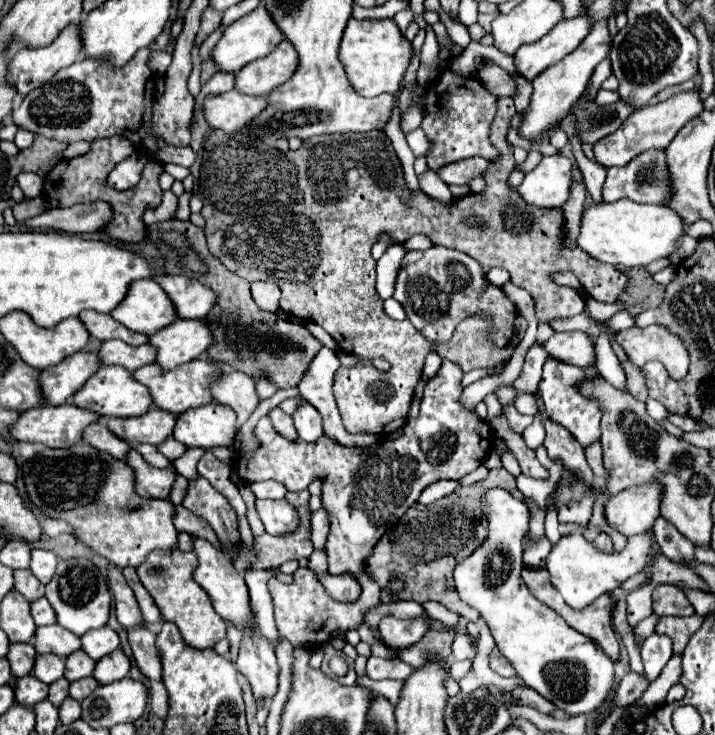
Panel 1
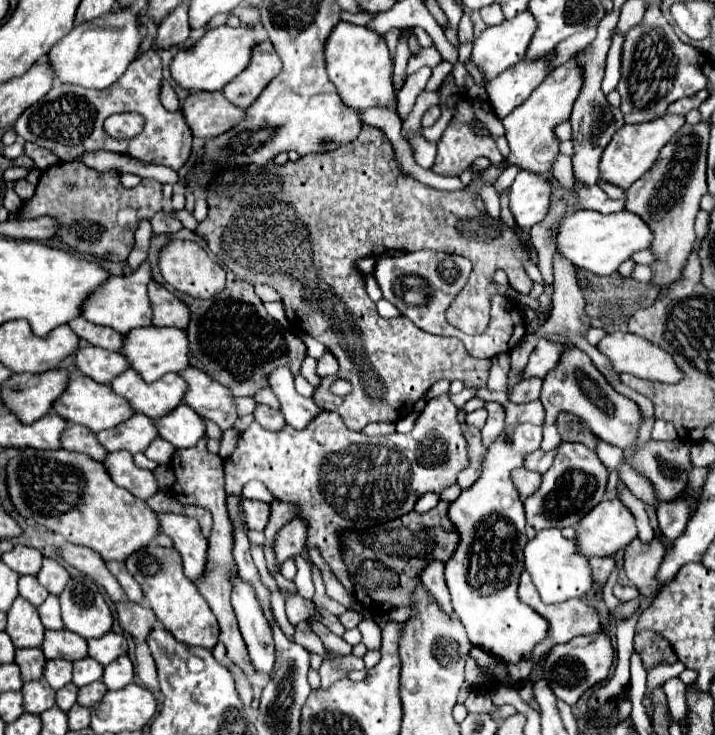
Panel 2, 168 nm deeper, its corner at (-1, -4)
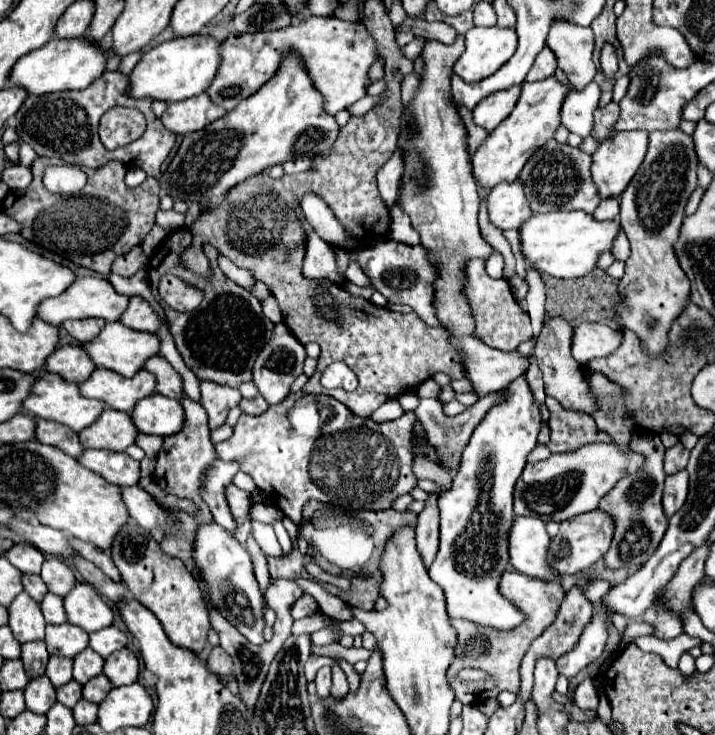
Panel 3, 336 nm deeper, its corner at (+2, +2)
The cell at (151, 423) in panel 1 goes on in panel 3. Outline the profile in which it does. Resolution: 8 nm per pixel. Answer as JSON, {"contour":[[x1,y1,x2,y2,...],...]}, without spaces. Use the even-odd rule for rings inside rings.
{"contour":[[104,410,96,424,80,432,80,442,84,448,104,448,114,452,124,452,136,442,136,426,128,412]]}

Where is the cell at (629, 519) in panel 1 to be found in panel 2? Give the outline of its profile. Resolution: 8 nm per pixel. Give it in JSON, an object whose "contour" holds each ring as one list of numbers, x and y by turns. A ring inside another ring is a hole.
{"contour":[[609,498,609,500,603,500,603,504,597,504,587,516,581,518,581,522,575,528,577,552,585,558,613,556,617,550,623,550,635,536,637,536,635,520,631,512,617,498]]}

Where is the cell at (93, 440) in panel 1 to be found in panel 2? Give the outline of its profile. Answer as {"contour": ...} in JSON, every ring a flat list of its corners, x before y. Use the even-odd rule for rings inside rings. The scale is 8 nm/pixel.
{"contour":[[71,424,61,432,61,446,71,452,87,454,97,462,107,458,107,450,95,440,95,434,89,428,83,428,77,424]]}

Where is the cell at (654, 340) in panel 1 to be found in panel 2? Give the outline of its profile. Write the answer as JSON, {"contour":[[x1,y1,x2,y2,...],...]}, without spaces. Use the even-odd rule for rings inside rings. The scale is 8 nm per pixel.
{"contour":[[605,334,595,348,607,356,617,372,631,372,635,376,669,384,675,384,675,380,683,376,667,352,663,352,659,346,647,344,647,340,635,334]]}

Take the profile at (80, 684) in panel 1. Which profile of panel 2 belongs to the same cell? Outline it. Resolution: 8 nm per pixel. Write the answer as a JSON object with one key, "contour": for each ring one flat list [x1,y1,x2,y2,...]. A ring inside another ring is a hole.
{"contour":[[99,680,99,682,91,682,91,684,83,686,83,688,79,688,77,702,79,702,81,706,91,708,93,704,97,704,97,702,103,698,105,692,107,692,107,686,105,686,101,680]]}

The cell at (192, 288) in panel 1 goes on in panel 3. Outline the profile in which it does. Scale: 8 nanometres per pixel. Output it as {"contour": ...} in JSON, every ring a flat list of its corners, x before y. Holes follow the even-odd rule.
{"contour":[[134,296,130,300,128,310,122,314,120,322,132,330,156,332,162,326,162,316,158,312,154,312,150,302,146,302,142,296]]}

